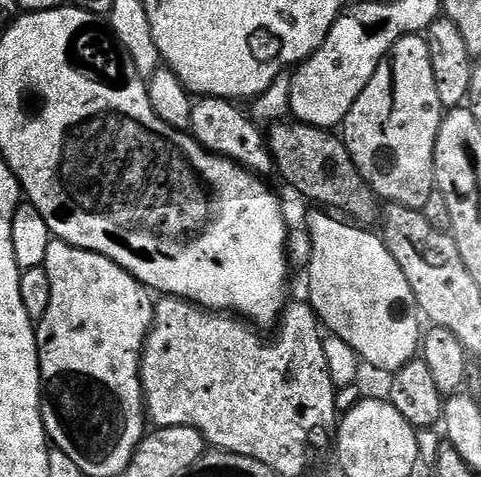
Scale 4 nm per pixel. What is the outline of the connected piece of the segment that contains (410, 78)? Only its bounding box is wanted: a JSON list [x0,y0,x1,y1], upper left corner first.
[341,34,444,211]

